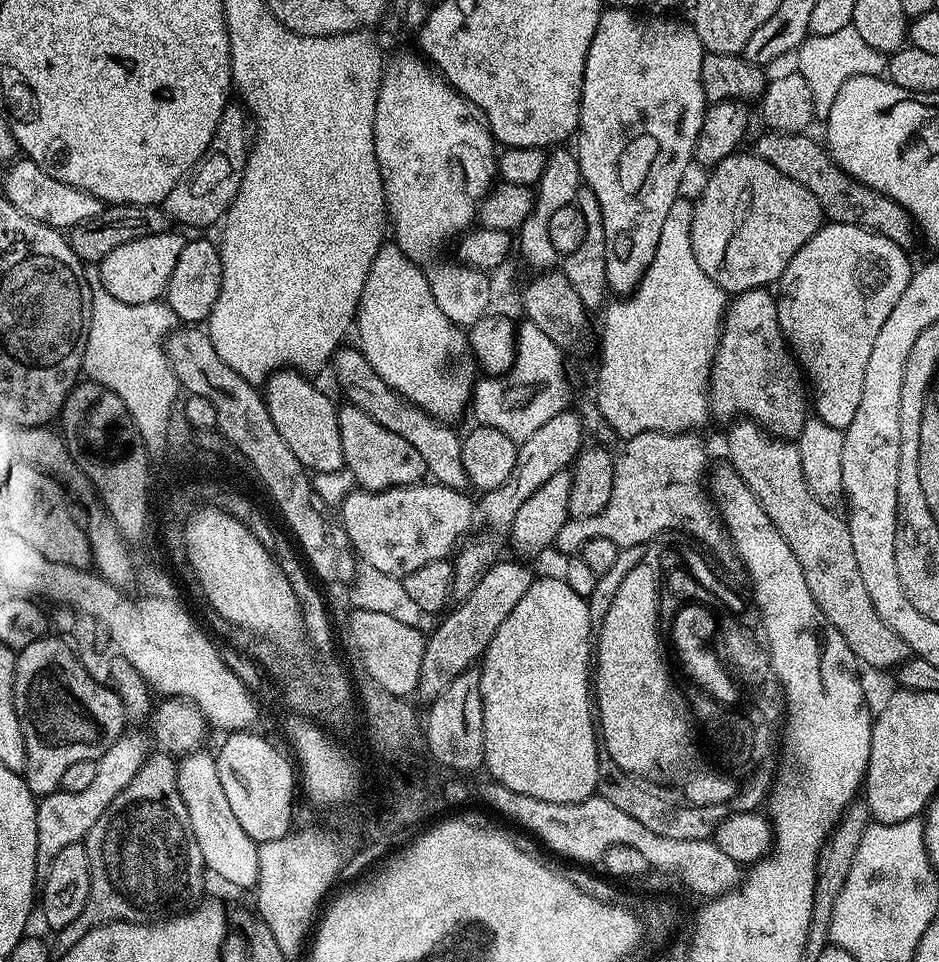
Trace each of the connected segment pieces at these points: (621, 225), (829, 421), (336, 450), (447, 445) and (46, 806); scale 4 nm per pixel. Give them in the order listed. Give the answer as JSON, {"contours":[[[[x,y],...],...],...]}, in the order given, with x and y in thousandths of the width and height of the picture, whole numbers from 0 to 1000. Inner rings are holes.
{"contours":[[[[644,7],[624,56],[618,132],[611,157],[618,174],[618,186],[636,204],[637,214],[640,215],[645,293],[656,306],[672,306],[684,293],[692,272],[696,272],[696,260],[701,260],[705,234],[709,231],[714,214],[718,214],[725,203],[724,190],[728,187],[733,169],[738,169],[737,157],[750,126],[745,74],[752,55],[740,28],[736,24],[727,25],[716,20],[720,19],[683,15],[671,8]]],[[[882,231],[870,239],[858,256],[854,256],[854,260],[850,260],[850,264],[846,264],[846,268],[841,268],[837,281],[831,286],[831,304],[826,308],[829,335],[848,377],[863,400],[868,431],[880,439],[880,443],[901,446],[914,427],[918,397],[922,394],[922,380],[931,356],[944,336],[944,330],[952,323],[956,310],[961,310],[961,305],[965,302],[973,282],[967,265],[964,259],[948,252],[948,247],[939,247],[914,235]]],[[[314,385],[292,387],[286,391],[279,411],[285,420],[288,435],[292,435],[292,443],[296,443],[296,451],[300,451],[300,455],[305,455],[305,464],[309,464],[309,468],[313,468],[313,476],[317,476],[317,480],[322,480],[322,484],[332,493],[360,490],[366,485],[364,451],[360,443],[362,430],[359,421],[354,421],[353,414],[343,404],[335,403],[328,395],[331,394],[325,388]]],[[[363,360],[354,368],[351,375],[351,387],[358,390],[358,399],[366,406],[366,416],[376,420],[386,430],[398,435],[403,443],[411,443],[411,447],[420,447],[424,455],[432,455],[445,472],[449,472],[449,480],[454,480],[456,495],[465,503],[474,503],[480,507],[491,509],[499,506],[496,484],[492,482],[492,464],[494,458],[491,450],[486,450],[480,440],[462,435],[454,430],[445,422],[432,415],[428,410],[424,410],[407,393],[403,393],[403,385],[390,376],[390,372],[383,367],[382,361]]],[[[137,760],[128,765],[117,780],[104,792],[104,806],[97,817],[83,823],[61,821],[46,828],[38,837],[38,853],[40,854],[40,884],[38,885],[38,910],[45,913],[53,909],[55,891],[61,890],[70,879],[86,876],[93,870],[94,864],[113,846],[115,839],[138,817],[138,813],[149,800],[160,785],[158,769],[149,761]]]]}

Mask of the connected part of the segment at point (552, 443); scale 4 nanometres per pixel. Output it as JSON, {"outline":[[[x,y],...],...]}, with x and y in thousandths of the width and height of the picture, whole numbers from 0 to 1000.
{"outline":[[[609,427],[594,429],[590,435],[586,435],[586,439],[580,439],[575,446],[569,447],[564,455],[557,457],[551,465],[550,486],[543,493],[543,497],[539,497],[535,505],[514,512],[515,521],[510,521],[509,532],[514,544],[517,541],[526,552],[540,554],[547,543],[547,534],[552,534],[556,527],[556,522],[560,522],[560,518],[564,518],[569,509],[586,501],[590,493],[602,490],[618,473],[624,462],[622,441],[618,438],[617,430]]]}

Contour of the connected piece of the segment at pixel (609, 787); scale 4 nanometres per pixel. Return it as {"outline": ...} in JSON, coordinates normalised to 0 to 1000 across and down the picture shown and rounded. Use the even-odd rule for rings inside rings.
{"outline":[[[645,784],[640,785],[637,792],[637,826],[645,830],[645,834],[654,834],[658,842],[671,846],[678,854],[684,854],[688,863],[696,863],[696,867],[705,867],[705,871],[731,871],[732,873],[752,873],[758,871],[765,858],[777,845],[775,836],[719,836],[707,827],[702,827],[689,814],[678,808],[670,807]]]}

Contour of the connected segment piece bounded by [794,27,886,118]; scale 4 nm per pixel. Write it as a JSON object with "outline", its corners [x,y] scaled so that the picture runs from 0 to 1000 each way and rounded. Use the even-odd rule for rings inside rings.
{"outline":[[[907,28],[891,31],[889,35],[862,36],[847,55],[847,70],[854,81],[863,85],[863,98],[867,98],[867,114],[869,121],[881,123],[884,110],[888,110],[888,102],[892,102],[892,94],[897,94],[897,85],[911,79],[941,79],[944,75],[942,55],[931,52]]]}

